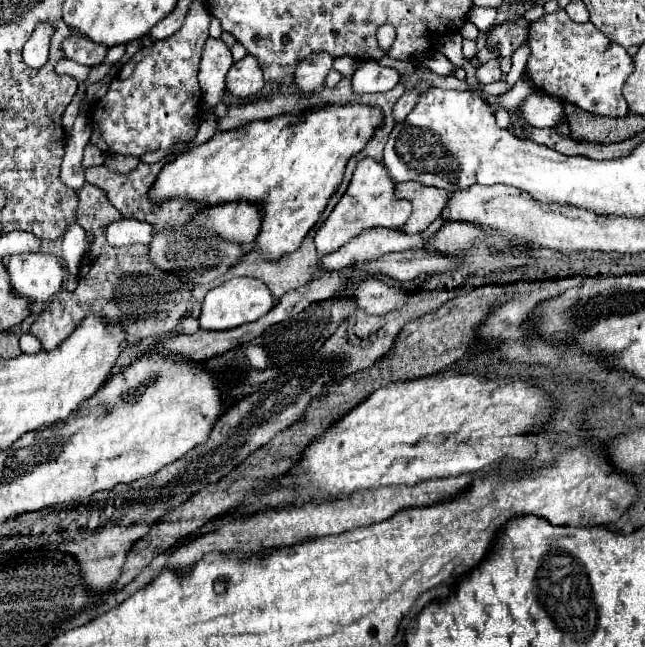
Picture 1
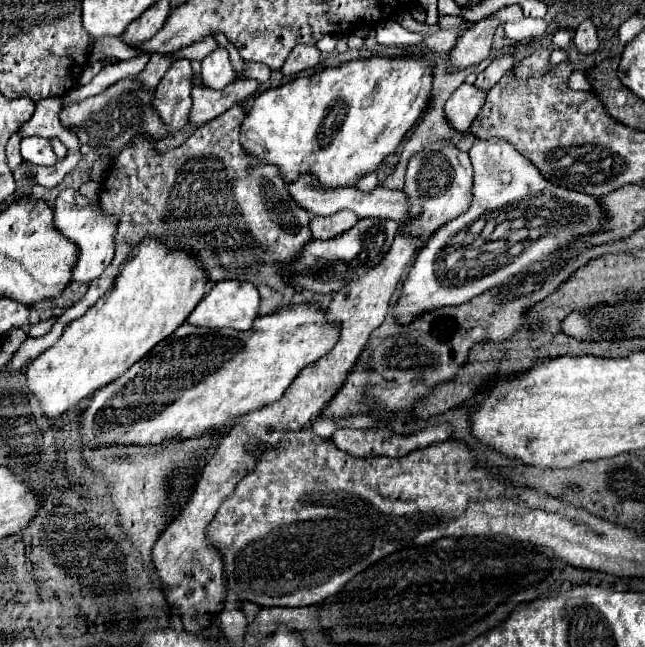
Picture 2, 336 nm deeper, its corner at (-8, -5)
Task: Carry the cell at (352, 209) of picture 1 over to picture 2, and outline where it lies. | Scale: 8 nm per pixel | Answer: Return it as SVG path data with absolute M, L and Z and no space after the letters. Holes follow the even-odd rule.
M342 210L332 216L314 216L310 220L310 232L312 232L312 238L316 240L330 240L342 234L344 230L350 230L356 222L358 222L358 216L354 216L354 212L350 210Z

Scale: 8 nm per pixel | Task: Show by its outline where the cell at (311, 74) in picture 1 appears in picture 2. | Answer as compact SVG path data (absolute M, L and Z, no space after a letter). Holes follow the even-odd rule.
M298 44L298 46L290 52L288 60L284 62L282 72L284 72L286 76L290 76L290 74L298 74L298 72L302 72L302 70L314 68L318 62L320 62L320 50L318 50L316 46Z

